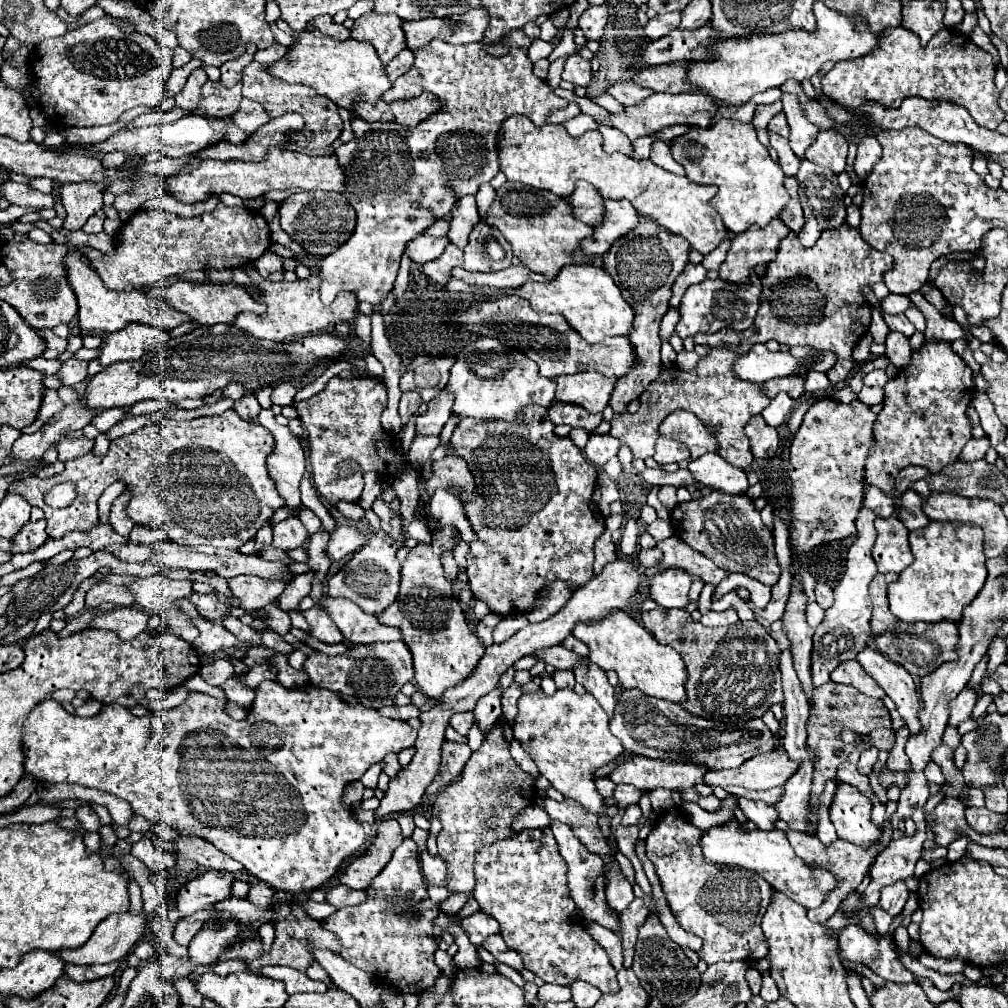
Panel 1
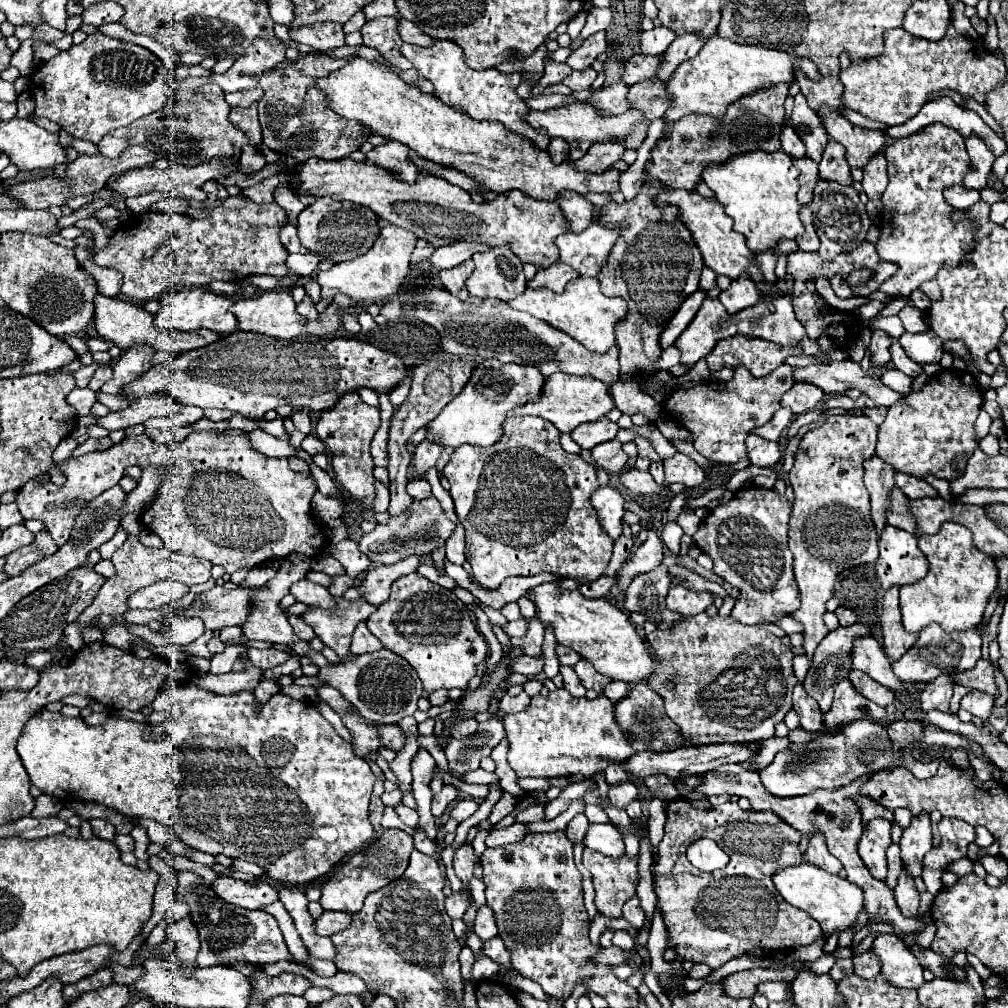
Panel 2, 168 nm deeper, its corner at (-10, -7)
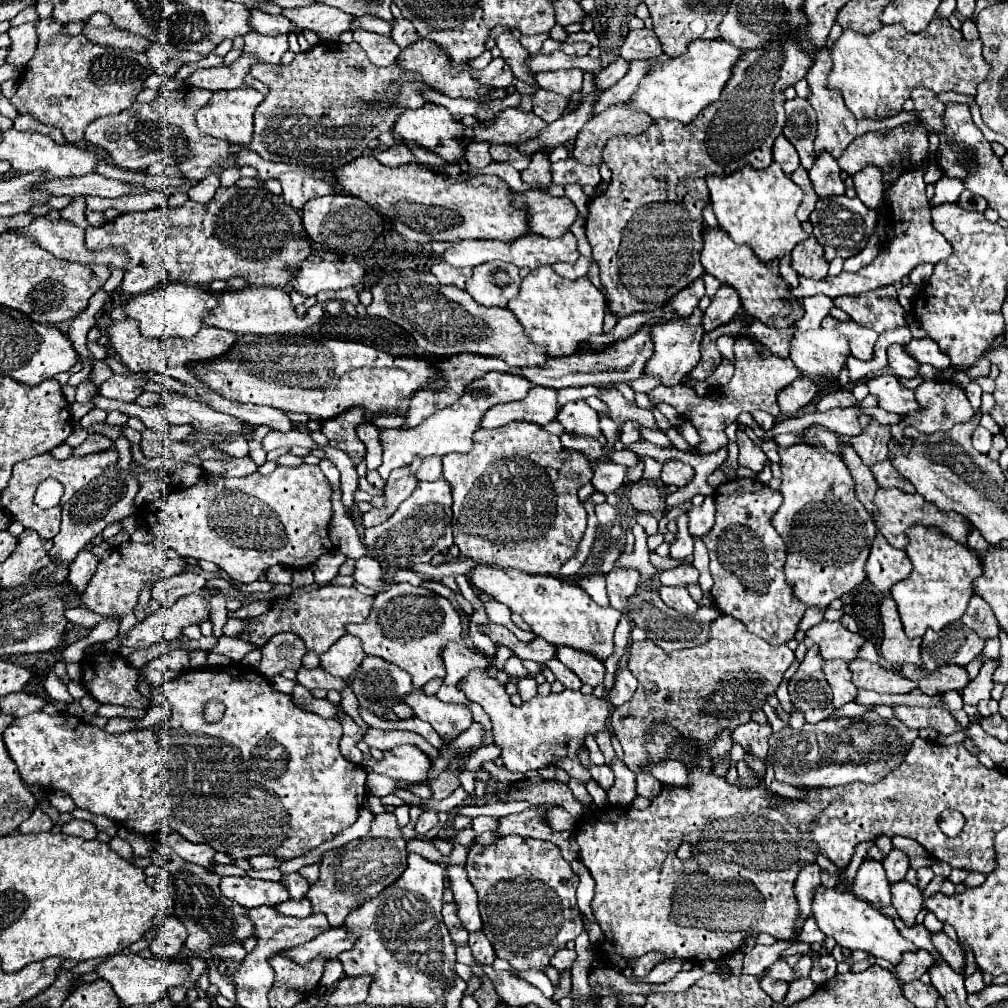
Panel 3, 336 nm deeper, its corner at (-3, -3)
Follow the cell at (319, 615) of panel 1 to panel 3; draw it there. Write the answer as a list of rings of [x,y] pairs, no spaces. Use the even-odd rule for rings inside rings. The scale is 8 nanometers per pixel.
[[[321,586],[317,590],[299,594],[293,592],[289,596],[281,596],[275,600],[275,604],[271,604],[269,612],[249,620],[249,628],[239,636],[245,642],[257,644],[259,648],[277,632],[289,630],[295,632],[303,638],[307,650],[313,650],[317,654],[327,652],[343,634],[345,634],[345,626],[351,622],[363,622],[373,606],[373,596],[365,596],[361,592],[357,592],[353,586]]]

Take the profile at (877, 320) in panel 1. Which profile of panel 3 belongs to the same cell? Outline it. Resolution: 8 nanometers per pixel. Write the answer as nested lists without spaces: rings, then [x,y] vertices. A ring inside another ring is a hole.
[[[825,316],[821,326],[829,328],[829,330],[837,330],[843,336],[847,336],[849,340],[849,348],[851,354],[859,360],[871,360],[873,358],[873,344],[877,340],[877,332],[873,332],[873,328],[861,326],[855,320],[847,320],[847,322],[839,322],[833,316]]]

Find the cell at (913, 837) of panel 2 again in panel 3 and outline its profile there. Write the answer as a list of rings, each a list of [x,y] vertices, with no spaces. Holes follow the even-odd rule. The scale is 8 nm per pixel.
[[[893,848],[885,858],[883,858],[883,868],[887,872],[889,882],[903,880],[907,870],[909,870],[909,856],[897,848]]]

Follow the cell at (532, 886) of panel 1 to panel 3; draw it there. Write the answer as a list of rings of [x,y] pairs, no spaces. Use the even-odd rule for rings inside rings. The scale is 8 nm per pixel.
[[[505,836],[489,846],[473,844],[467,854],[465,870],[469,874],[469,882],[479,894],[483,932],[493,944],[495,954],[507,960],[511,968],[543,970],[545,966],[551,964],[551,958],[557,950],[565,948],[569,940],[575,940],[581,934],[583,920],[575,900],[579,876],[571,870],[569,862],[563,860],[559,848],[553,842],[523,836]]]

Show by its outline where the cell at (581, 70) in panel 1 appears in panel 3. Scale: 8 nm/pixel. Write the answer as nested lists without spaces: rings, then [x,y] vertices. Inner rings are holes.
[[[571,68],[571,70],[555,70],[555,72],[539,72],[535,76],[537,84],[545,90],[553,90],[563,96],[571,96],[575,90],[581,88],[583,80],[583,70]]]

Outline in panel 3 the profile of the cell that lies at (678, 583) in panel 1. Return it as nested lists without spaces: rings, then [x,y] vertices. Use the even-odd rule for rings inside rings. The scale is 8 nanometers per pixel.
[[[661,586],[659,588],[659,594],[661,594],[661,600],[681,612],[681,614],[695,614],[697,612],[697,604],[695,600],[689,596],[689,592],[685,588],[667,588],[667,586]]]

